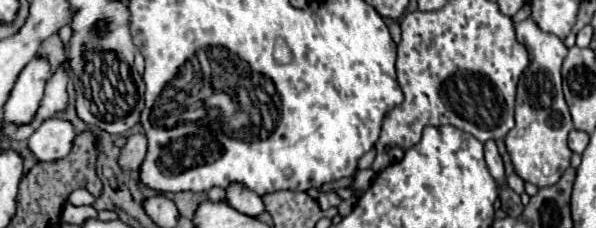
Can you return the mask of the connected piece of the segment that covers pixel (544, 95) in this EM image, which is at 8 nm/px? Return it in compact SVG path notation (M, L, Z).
M532 18L522 20L516 24L516 38L524 42L526 50L530 52L530 64L524 70L518 94L516 94L516 126L506 134L504 144L512 158L516 174L538 188L554 186L564 168L570 166L572 150L568 148L568 132L574 128L568 106L562 96L562 78L560 66L566 56L566 44L538 28Z

